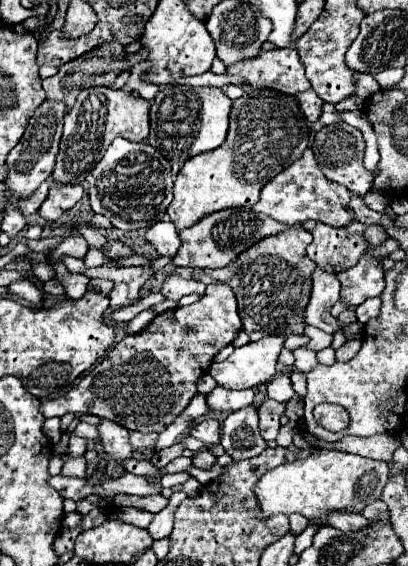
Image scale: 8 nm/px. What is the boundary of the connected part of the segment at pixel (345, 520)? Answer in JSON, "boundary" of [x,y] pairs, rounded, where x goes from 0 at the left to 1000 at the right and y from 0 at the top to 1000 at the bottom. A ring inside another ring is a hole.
{"boundary":[[[814,905],[814,908],[799,908],[794,926],[828,936],[882,936],[902,922],[887,908],[873,908],[873,905]]]}

